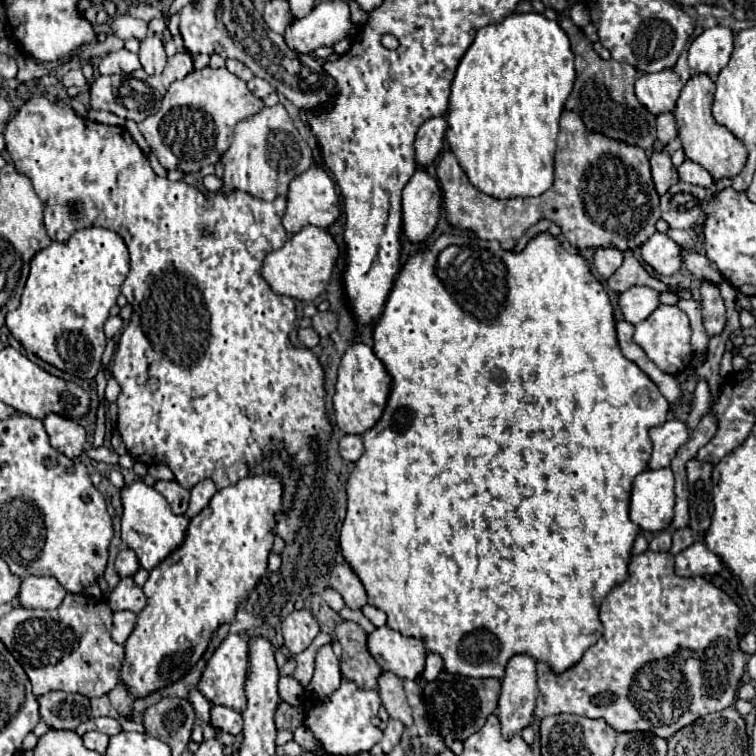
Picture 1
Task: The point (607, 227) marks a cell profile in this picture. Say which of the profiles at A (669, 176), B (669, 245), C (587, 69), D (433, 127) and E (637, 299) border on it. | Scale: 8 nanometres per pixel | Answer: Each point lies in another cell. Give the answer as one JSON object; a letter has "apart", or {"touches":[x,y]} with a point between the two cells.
{"A":{"touches":[651,175]},"B":{"touches":[647,239]},"C":{"touches":[604,134]},"D":{"touches":[439,155]},"E":"apart"}

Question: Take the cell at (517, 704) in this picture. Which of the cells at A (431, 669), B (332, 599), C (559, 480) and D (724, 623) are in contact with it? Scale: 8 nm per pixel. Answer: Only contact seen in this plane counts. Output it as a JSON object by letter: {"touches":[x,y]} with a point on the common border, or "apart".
{"A":"apart","B":"apart","C":{"touches":[514,655]},"D":{"touches":[537,688]}}

